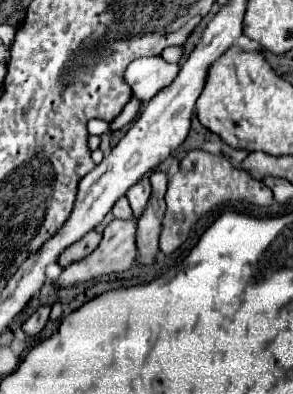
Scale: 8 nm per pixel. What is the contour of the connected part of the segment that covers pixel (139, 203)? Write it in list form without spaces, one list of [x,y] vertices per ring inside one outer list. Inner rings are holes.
[[[143,178],[141,182],[137,182],[135,186],[129,188],[127,198],[129,198],[131,210],[137,218],[141,218],[141,212],[145,212],[145,204],[149,202],[149,194],[151,194],[151,186],[149,186],[147,178]]]

